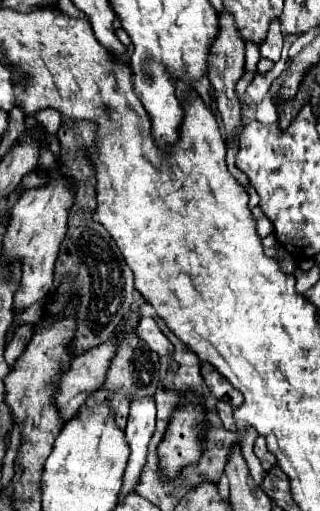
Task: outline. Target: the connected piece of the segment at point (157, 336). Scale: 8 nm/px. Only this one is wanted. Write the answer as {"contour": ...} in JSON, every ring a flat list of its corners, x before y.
{"contour":[[143,316,143,318,139,320,137,336,139,336,153,352,157,352,159,356,171,354,171,350,173,350,173,344,171,344,169,338,161,332,157,320,153,320,153,318,145,318,145,316]]}

